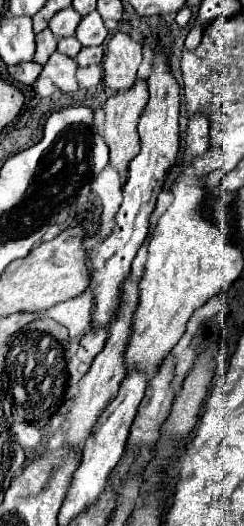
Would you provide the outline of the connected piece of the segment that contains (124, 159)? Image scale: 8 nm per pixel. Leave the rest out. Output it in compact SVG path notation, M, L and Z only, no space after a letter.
M137 81L129 91L125 93L117 93L115 97L111 97L105 103L105 129L103 129L103 139L109 147L109 165L113 169L119 171L121 175L121 183L125 183L127 179L127 167L129 167L129 159L133 159L133 155L137 155L139 151L139 135L137 135L137 121L141 117L141 111L145 107L147 101L147 83L145 81Z

